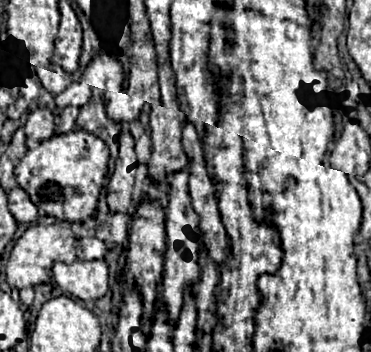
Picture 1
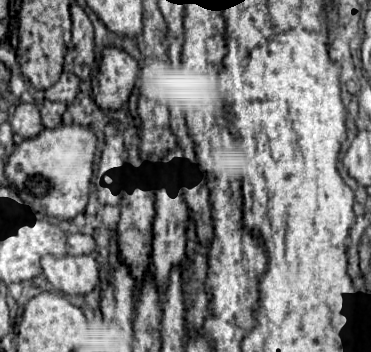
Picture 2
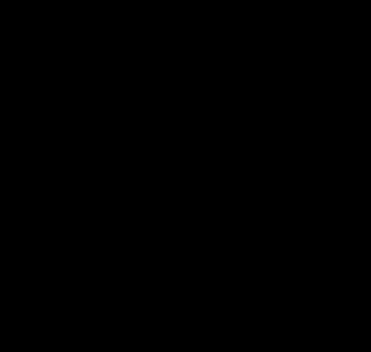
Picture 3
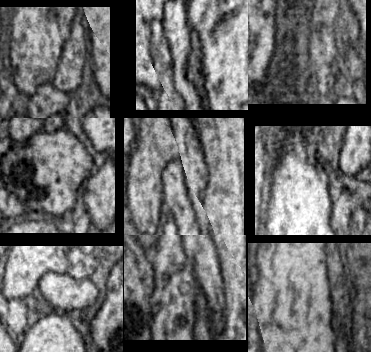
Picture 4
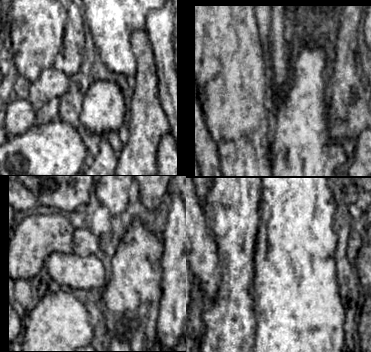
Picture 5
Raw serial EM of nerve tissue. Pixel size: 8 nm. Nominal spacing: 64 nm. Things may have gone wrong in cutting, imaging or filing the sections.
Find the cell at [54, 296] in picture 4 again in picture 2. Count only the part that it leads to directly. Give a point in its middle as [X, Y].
[72, 275]

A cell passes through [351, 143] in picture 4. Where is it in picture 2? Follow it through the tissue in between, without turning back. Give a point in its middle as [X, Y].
[364, 160]

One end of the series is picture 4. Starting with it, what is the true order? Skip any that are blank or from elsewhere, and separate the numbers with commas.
4, 5, 1, 2

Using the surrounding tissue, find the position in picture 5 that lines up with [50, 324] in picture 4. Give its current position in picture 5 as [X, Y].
[55, 303]

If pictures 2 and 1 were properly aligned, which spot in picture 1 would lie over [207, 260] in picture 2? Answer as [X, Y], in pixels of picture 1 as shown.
[219, 265]

